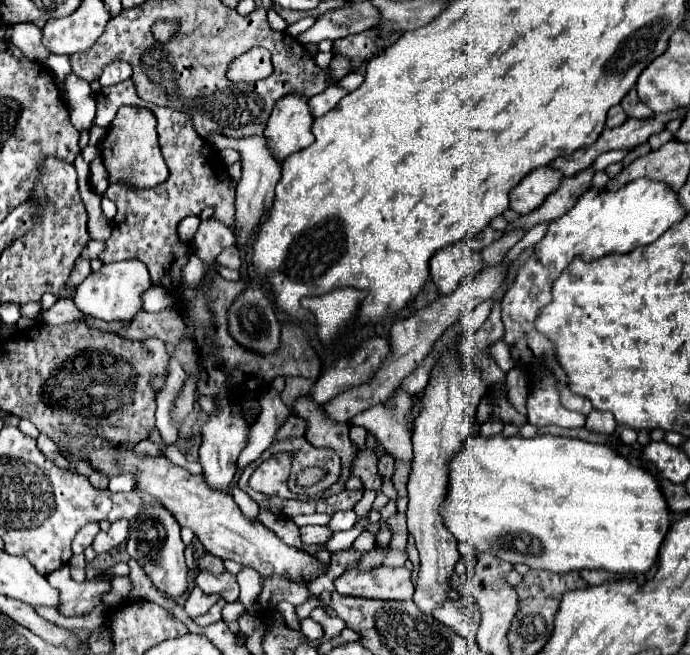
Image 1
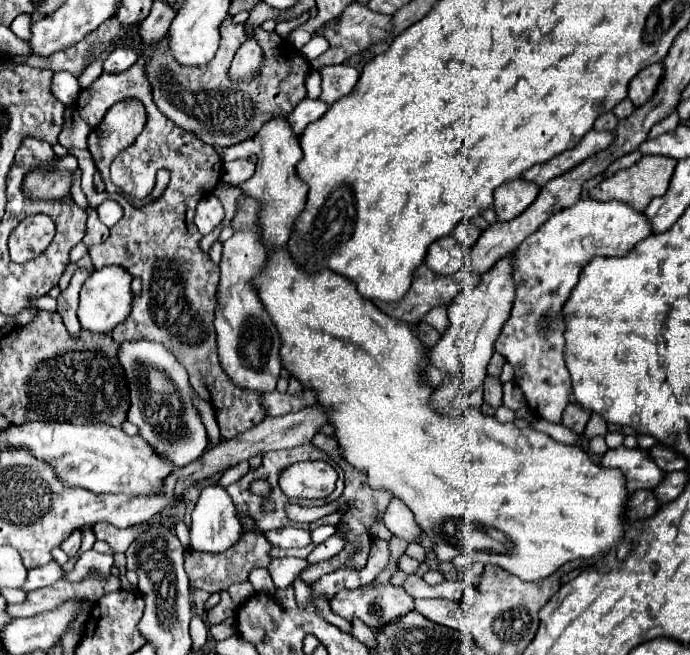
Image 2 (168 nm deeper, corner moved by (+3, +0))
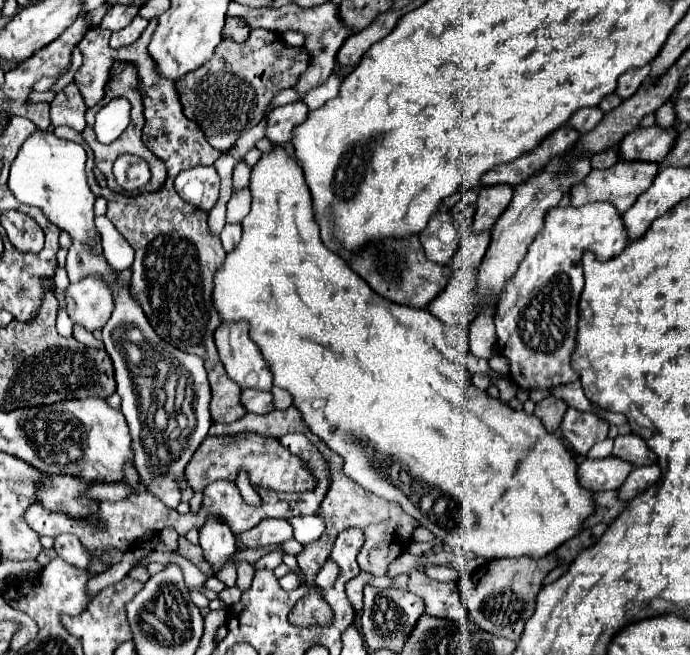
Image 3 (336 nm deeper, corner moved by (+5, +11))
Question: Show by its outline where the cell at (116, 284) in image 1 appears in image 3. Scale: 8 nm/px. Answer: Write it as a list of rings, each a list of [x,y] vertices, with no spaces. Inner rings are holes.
[[[89,275],[67,289],[67,313],[87,331],[103,327],[113,313],[113,289],[101,275]]]

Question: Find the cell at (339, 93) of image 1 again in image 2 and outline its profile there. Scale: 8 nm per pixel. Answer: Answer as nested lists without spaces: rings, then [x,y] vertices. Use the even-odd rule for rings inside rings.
[[[305,98],[305,100],[301,100],[301,102],[295,106],[295,110],[287,116],[289,128],[293,130],[295,136],[299,136],[299,134],[305,130],[305,126],[311,124],[311,122],[315,122],[315,120],[319,120],[319,118],[327,112],[327,108],[329,108],[329,106],[327,106],[325,102],[321,102],[319,98],[315,98],[315,100]]]

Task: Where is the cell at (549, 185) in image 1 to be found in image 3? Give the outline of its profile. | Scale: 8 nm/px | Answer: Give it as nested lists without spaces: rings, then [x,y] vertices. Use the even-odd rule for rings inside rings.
[[[483,185],[479,189],[477,213],[475,213],[475,219],[471,225],[473,231],[493,227],[495,221],[501,217],[501,213],[509,207],[513,193],[515,191],[511,185]]]

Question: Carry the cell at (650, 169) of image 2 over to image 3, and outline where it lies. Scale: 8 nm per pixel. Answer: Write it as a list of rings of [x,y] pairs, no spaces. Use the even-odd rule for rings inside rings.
[[[619,161],[609,169],[601,169],[601,171],[593,169],[589,177],[585,177],[585,181],[577,183],[571,189],[571,205],[579,207],[591,201],[609,201],[619,209],[619,213],[625,213],[635,203],[635,199],[651,187],[657,173],[659,173],[659,163],[651,163],[651,161]]]

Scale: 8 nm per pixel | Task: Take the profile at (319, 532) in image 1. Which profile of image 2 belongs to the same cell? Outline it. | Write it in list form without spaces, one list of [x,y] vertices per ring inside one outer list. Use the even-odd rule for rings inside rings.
[[[293,526],[269,530],[269,532],[265,532],[265,538],[267,538],[267,542],[271,542],[273,546],[279,546],[279,548],[303,548],[311,542],[309,530],[301,530],[301,528],[293,528]]]

